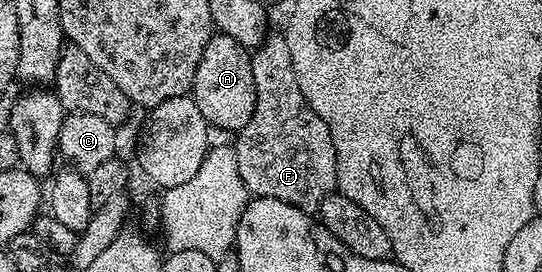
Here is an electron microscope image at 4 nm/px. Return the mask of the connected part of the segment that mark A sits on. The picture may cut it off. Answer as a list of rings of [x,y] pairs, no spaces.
[[[214,35],[210,37],[207,47],[203,51],[203,59],[199,59],[199,67],[195,71],[191,96],[199,110],[203,111],[203,118],[210,125],[220,129],[239,131],[247,127],[251,115],[255,111],[255,75],[251,75],[251,53],[244,49],[235,39]]]

